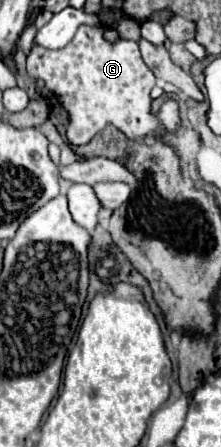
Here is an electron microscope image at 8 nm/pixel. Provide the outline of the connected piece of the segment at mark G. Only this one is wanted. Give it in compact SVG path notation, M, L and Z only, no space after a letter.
M80 26L68 48L48 50L32 48L26 56L26 72L34 80L44 80L64 110L68 112L66 138L72 146L84 146L104 124L114 124L128 138L144 138L146 134L174 132L180 126L178 110L160 110L158 116L150 110L150 90L156 84L154 72L144 64L138 42L118 38L108 42L102 26Z

